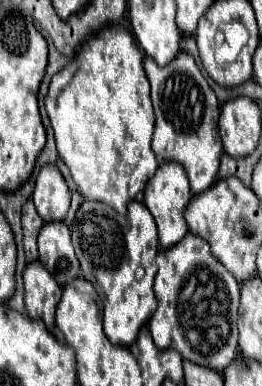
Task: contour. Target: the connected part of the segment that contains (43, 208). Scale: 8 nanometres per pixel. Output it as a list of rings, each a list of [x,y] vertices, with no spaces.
[[[54,165],[42,167],[36,189],[32,195],[32,201],[36,205],[38,215],[46,221],[64,221],[68,209],[70,209],[70,189],[62,177],[62,173]]]

